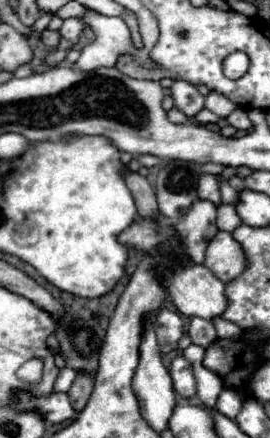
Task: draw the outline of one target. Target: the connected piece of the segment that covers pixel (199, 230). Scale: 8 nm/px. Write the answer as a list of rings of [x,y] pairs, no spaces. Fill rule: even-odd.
[[[197,200],[191,210],[185,214],[185,218],[175,226],[179,240],[187,246],[185,252],[191,260],[195,260],[197,264],[203,262],[205,250],[209,240],[217,234],[217,226],[215,226],[215,214],[217,214],[217,206],[205,200]]]

